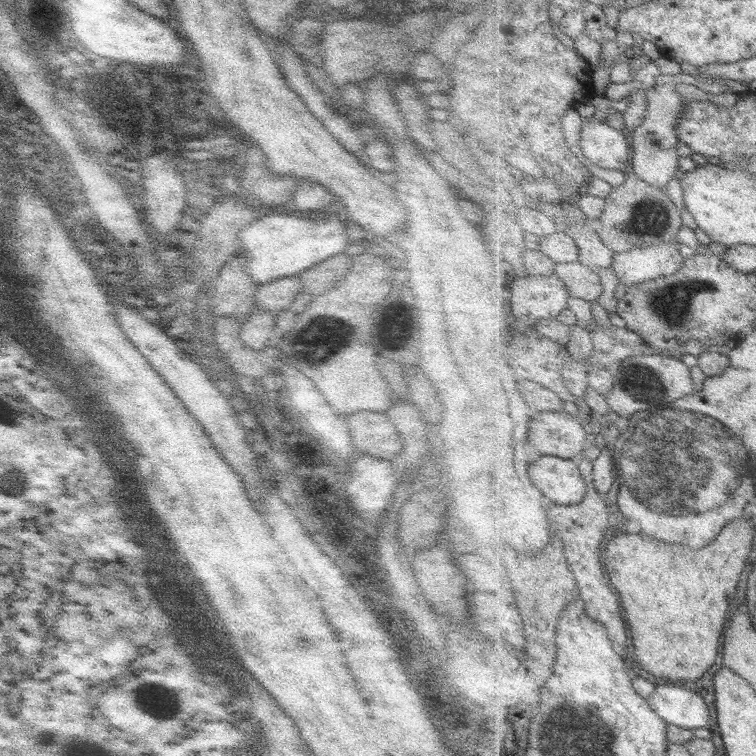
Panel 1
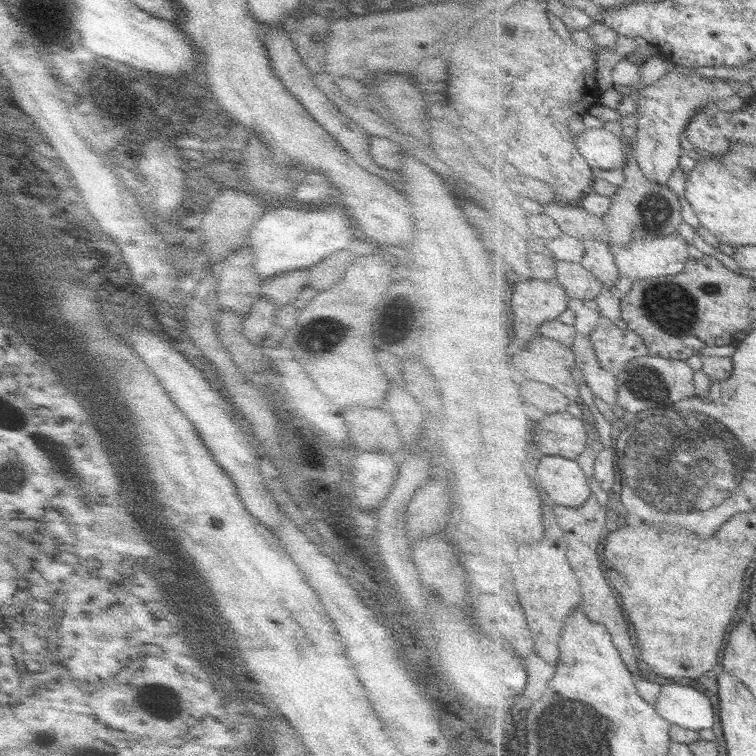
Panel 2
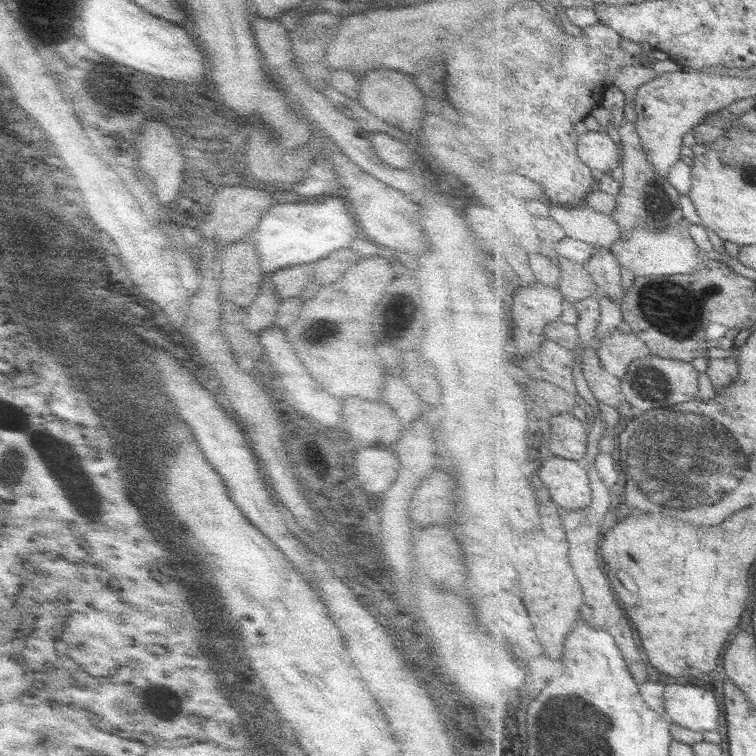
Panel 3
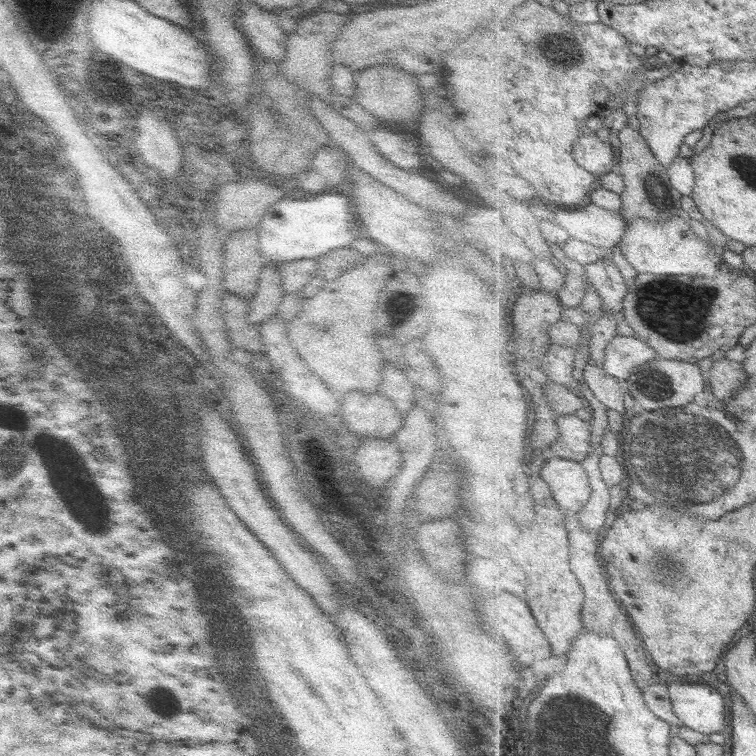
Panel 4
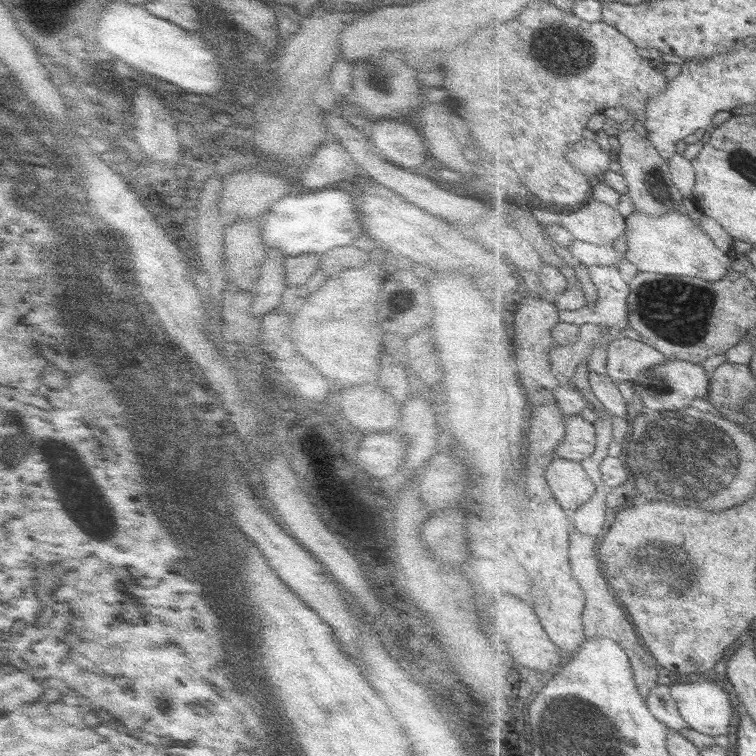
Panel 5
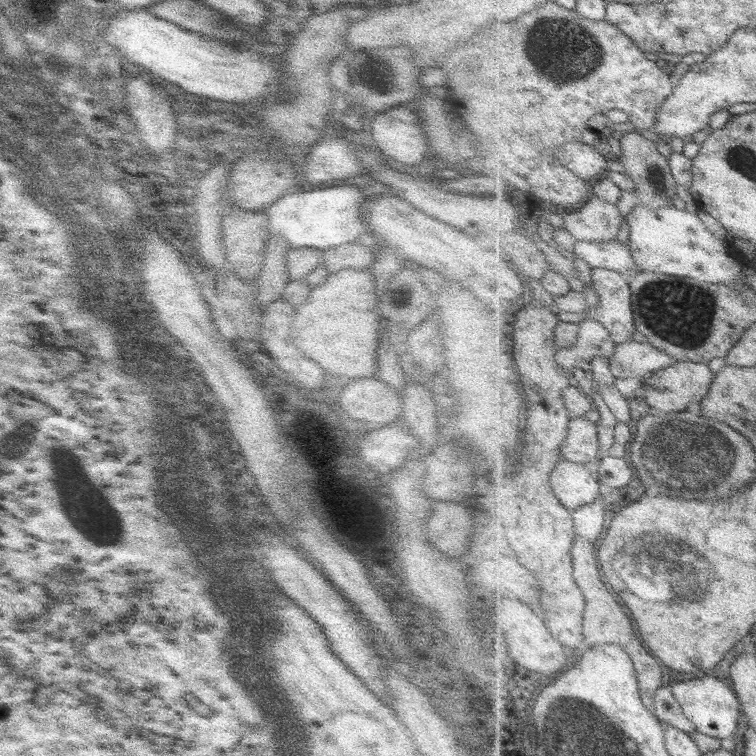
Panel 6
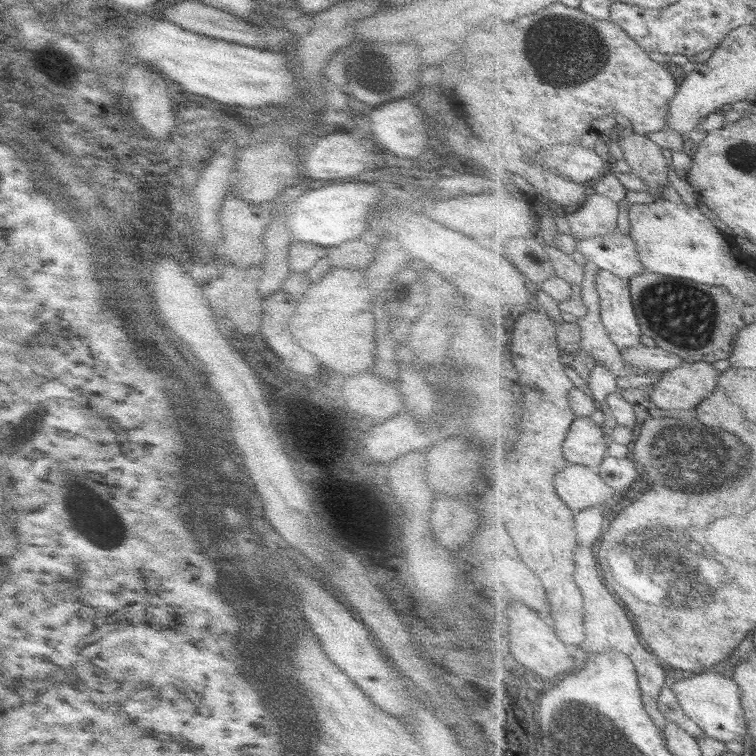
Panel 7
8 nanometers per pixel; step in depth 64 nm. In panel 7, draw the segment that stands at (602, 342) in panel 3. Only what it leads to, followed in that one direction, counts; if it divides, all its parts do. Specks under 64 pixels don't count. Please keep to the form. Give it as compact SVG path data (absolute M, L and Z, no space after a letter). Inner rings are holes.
M639 345L627 347L627 349L621 349L620 351L623 362L629 364L631 368L635 368L639 375L650 371L658 371L660 375L677 368L681 363L685 363L685 358L657 346Z

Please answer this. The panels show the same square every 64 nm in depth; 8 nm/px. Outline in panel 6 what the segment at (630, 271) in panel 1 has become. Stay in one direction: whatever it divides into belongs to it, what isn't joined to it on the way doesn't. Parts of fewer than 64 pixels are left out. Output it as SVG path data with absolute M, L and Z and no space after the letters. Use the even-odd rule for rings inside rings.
M637 204L625 217L630 230L631 254L639 270L697 278L711 284L727 284L735 289L741 287L741 283L749 283L748 280L737 282L745 278L739 270L739 260L729 254L731 250L723 241L711 234L697 216L697 211L691 213L673 205L650 208Z

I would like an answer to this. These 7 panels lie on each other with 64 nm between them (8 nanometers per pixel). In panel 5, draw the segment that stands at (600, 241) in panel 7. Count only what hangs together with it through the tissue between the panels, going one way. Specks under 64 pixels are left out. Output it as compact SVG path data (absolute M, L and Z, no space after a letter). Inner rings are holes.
M577 241L569 248L570 253L581 263L590 266L611 266L619 267L621 258L626 254L615 251L613 244L597 246L588 242Z

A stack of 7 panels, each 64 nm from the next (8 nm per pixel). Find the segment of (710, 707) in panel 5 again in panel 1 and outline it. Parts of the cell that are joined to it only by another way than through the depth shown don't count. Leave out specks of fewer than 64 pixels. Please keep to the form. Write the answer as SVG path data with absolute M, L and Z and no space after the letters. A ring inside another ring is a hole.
M679 684L657 686L655 693L647 699L647 702L669 724L687 730L709 726L711 718L707 700L703 700L699 693L687 690Z

